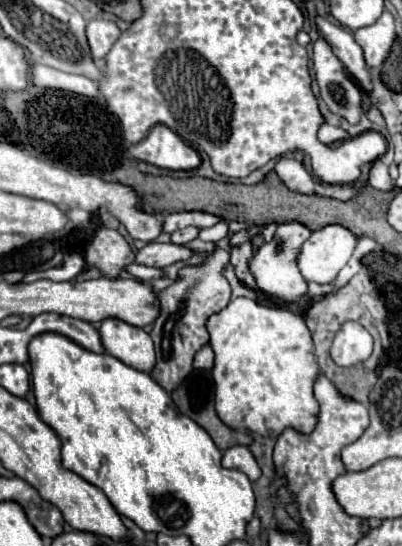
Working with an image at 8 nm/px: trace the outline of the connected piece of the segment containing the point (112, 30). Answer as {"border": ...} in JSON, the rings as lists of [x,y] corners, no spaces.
{"border":[[[103,19],[89,21],[87,23],[87,41],[89,41],[93,59],[95,61],[103,59],[119,35],[121,35],[121,31],[117,29],[117,25],[113,21],[103,21]]]}

